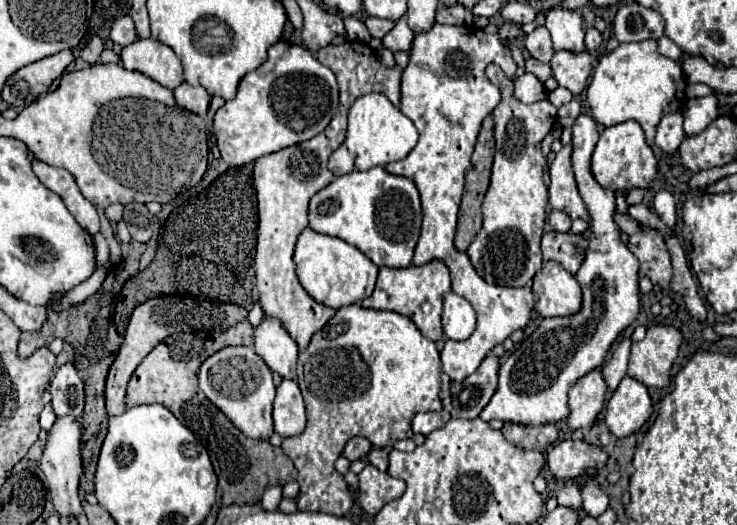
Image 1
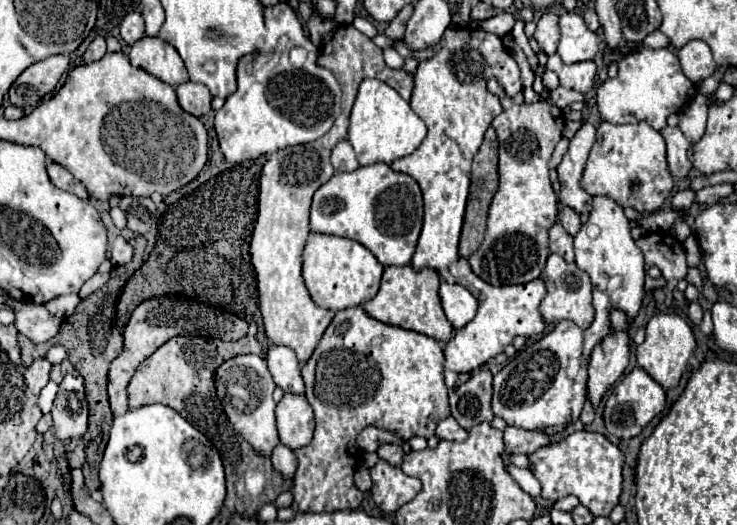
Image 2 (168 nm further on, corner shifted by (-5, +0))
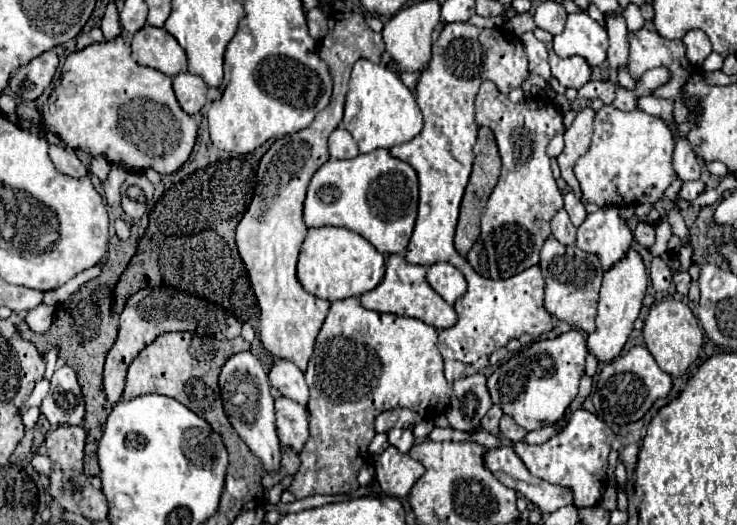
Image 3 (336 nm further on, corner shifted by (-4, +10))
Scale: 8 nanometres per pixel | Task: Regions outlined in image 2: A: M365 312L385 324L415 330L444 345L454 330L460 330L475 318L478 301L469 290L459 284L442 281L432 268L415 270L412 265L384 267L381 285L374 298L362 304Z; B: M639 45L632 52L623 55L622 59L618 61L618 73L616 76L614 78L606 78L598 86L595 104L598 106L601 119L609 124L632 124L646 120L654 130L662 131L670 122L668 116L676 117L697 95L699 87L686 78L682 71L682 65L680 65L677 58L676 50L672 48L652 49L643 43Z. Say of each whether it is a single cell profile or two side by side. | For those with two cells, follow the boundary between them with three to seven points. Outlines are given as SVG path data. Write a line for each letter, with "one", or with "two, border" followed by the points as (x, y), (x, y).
A: two, border (442, 281), (439, 284), (439, 299), (445, 317), (454, 329)
B: one

